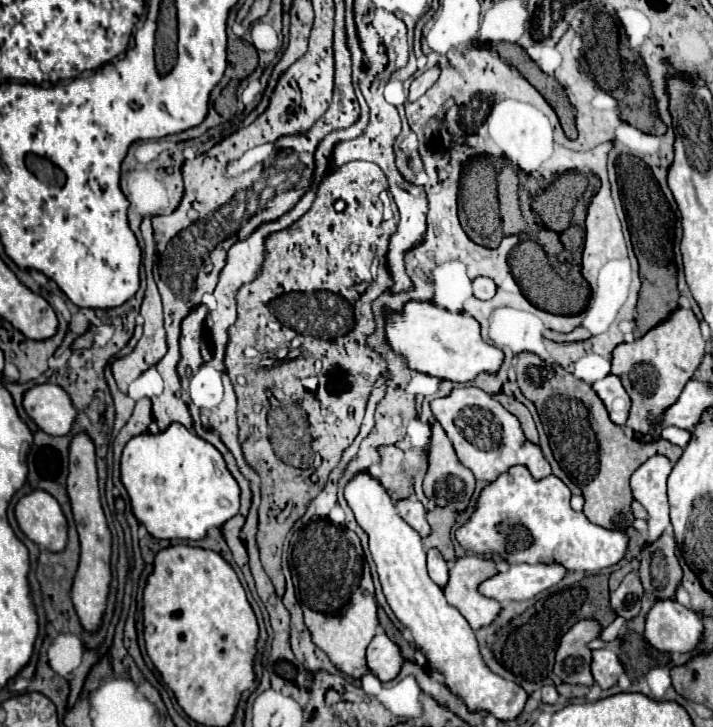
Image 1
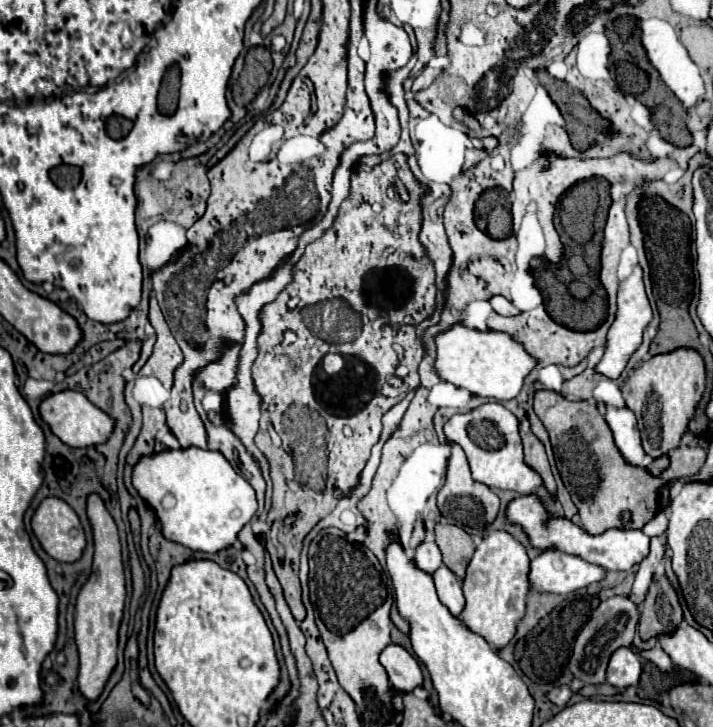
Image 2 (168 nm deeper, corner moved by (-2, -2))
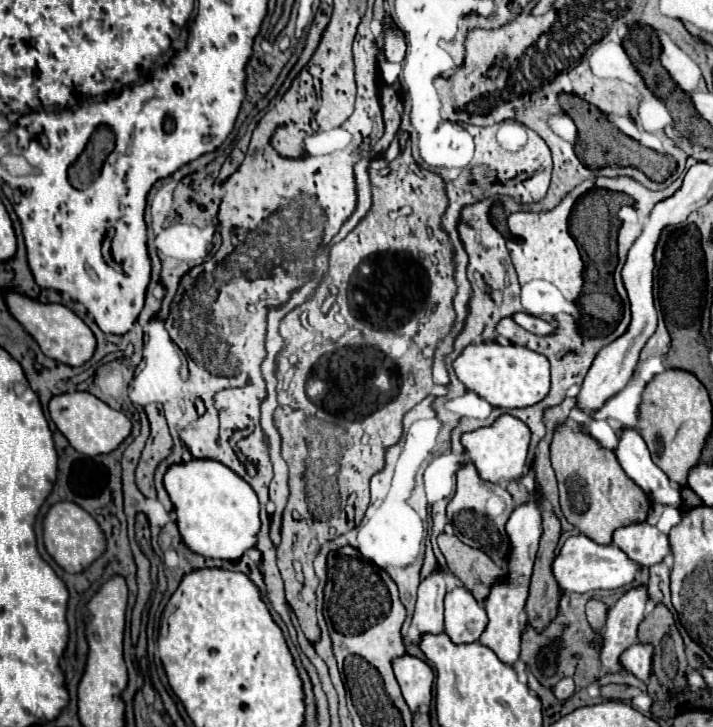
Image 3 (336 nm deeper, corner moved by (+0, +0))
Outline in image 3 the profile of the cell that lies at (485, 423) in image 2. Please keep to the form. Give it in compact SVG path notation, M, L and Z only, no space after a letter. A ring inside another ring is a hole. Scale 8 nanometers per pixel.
M506 413L500 419L496 419L496 423L490 427L482 427L472 433L464 433L462 445L466 447L466 453L472 457L480 477L486 481L498 483L500 479L520 479L522 477L530 439L532 435L530 435L528 425Z

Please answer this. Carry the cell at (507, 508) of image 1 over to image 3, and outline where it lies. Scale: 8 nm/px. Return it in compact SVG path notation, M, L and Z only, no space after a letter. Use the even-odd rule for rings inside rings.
M632 523L614 531L614 545L620 547L632 561L652 567L670 553L668 535L648 523Z

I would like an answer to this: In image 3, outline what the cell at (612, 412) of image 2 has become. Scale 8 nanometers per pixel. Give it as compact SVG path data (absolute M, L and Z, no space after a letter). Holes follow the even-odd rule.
M624 429L620 433L616 455L624 473L648 495L652 503L670 505L682 511L684 501L680 495L680 487L672 485L666 473L652 461L650 451L640 433L636 433L634 429Z

